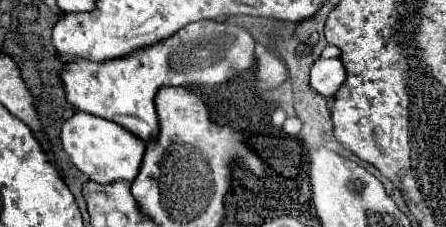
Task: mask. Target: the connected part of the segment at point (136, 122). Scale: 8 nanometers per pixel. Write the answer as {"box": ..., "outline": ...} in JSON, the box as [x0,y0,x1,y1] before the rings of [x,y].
{"box":[62,20,254,144],"outline":[[[202,20],[192,22],[190,26],[178,30],[172,38],[158,42],[154,46],[146,46],[142,50],[136,50],[134,54],[126,58],[118,58],[112,62],[88,62],[88,60],[72,60],[64,66],[62,80],[66,84],[66,96],[68,102],[72,102],[82,112],[92,112],[94,116],[102,116],[106,120],[112,120],[138,136],[144,144],[150,144],[158,136],[158,120],[154,110],[154,94],[160,86],[186,86],[186,84],[220,84],[226,82],[232,74],[242,72],[250,68],[254,62],[254,38],[240,26],[218,22],[218,20]]]}

